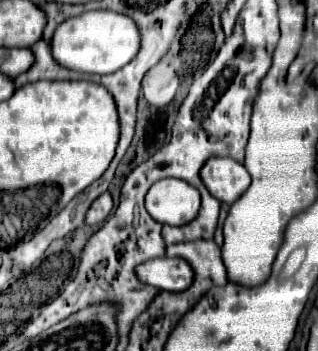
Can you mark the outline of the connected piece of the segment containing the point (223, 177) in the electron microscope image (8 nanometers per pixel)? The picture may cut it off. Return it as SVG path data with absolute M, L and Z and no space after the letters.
M212 157L200 171L206 189L222 203L232 205L250 187L250 173L246 167L230 157Z

